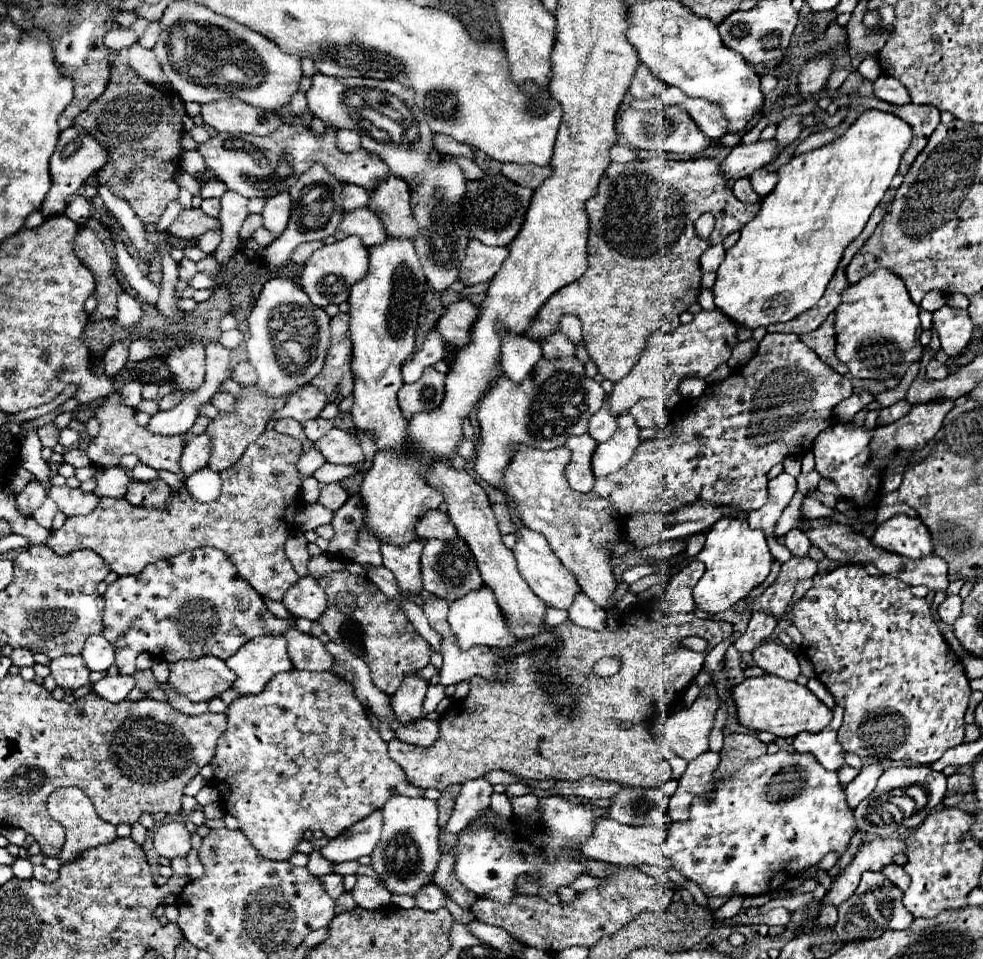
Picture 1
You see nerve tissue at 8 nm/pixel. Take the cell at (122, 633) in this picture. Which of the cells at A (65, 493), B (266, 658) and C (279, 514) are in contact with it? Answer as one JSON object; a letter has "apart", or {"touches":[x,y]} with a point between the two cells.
{"A":"apart","B":{"touches":[251,640]},"C":{"touches":[193,550]}}

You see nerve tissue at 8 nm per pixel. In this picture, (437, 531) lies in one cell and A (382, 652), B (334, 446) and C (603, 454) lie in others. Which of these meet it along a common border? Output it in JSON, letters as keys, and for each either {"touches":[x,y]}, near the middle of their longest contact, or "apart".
{"A":"apart","B":"apart","C":"apart"}

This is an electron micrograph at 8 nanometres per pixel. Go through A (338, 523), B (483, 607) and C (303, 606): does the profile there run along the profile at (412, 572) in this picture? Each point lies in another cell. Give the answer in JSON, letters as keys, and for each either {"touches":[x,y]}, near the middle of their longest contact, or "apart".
{"A":{"touches":[381,554]},"B":"apart","C":"apart"}

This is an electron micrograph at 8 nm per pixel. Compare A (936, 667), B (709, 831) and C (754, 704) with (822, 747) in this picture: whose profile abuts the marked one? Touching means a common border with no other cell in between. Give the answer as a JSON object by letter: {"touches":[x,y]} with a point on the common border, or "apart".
{"A":{"touches":[840,726]},"B":{"touches":[816,760]},"C":{"touches":[819,730]}}

